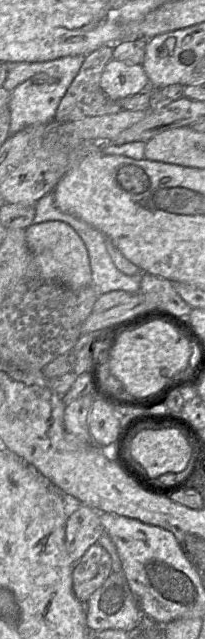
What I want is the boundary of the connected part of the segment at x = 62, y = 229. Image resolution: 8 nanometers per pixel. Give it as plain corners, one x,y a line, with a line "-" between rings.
61,221
32,224
25,229
25,237
43,278
61,283
71,290
93,285
87,248
71,226

